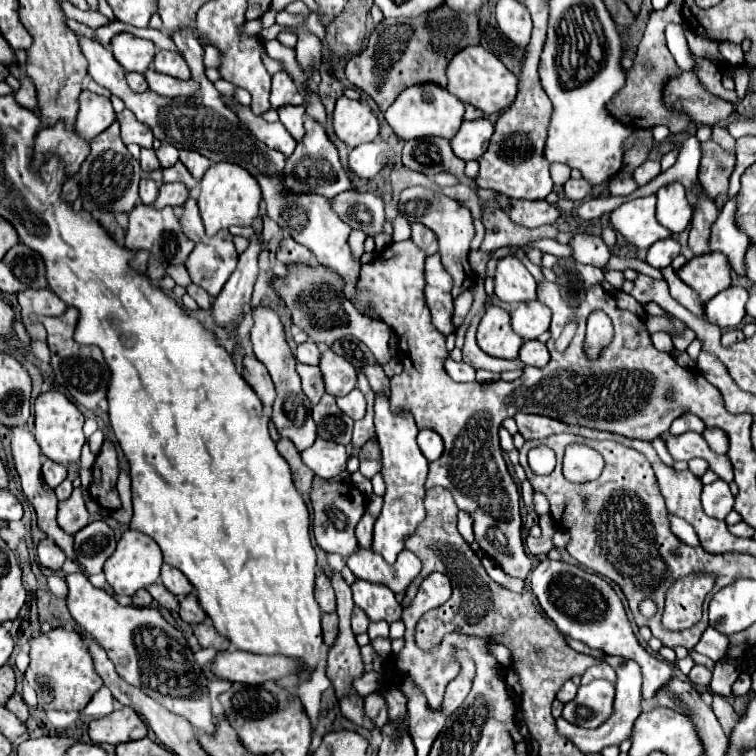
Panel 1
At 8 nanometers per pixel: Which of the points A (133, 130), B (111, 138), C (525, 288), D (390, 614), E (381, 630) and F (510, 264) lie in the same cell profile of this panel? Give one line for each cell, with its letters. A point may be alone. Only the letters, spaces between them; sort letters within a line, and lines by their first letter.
A
B
C F
D
E

